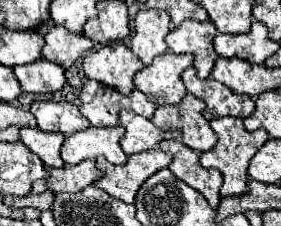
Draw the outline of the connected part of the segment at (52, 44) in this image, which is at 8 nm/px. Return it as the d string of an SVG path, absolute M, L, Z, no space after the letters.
M55 26L45 34L43 58L63 68L69 68L83 52L91 48L93 48L93 42L85 34L75 34L61 26Z

